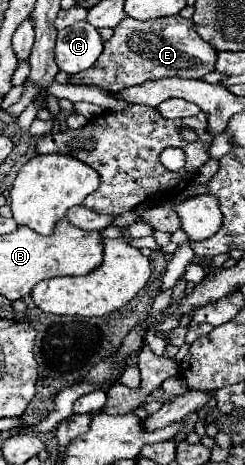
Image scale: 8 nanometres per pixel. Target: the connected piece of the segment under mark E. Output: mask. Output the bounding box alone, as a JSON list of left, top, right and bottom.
[71,16,217,92]

